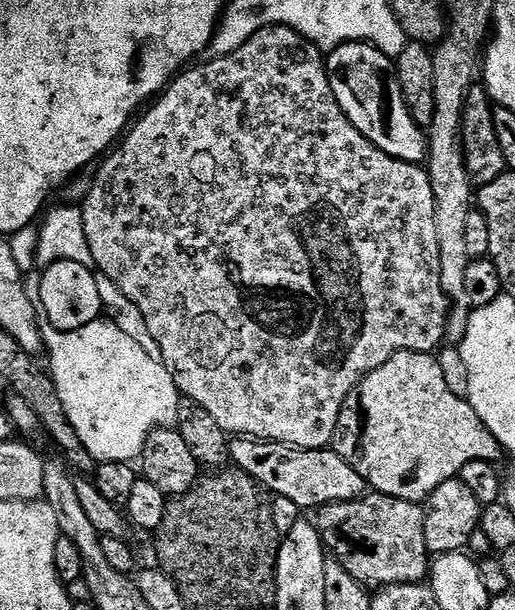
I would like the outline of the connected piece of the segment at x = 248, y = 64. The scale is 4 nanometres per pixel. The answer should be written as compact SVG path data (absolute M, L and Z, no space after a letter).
M266 27L258 31L253 37L249 37L249 41L245 41L245 45L241 45L241 49L233 49L233 53L211 57L208 60L208 63L203 63L200 67L188 66L186 70L176 75L167 84L162 94L134 120L133 126L122 136L118 146L98 164L98 167L100 166L99 172L93 175L89 193L81 201L86 240L89 243L90 252L93 253L93 261L97 271L109 277L109 280L113 281L113 284L117 285L117 288L121 289L129 297L129 300L133 301L134 305L137 305L142 316L145 317L149 334L157 341L158 348L161 349L163 364L167 366L173 381L179 386L180 396L196 402L203 410L204 416L210 422L212 419L221 430L228 431L228 436L268 439L274 443L287 443L291 447L304 447L306 451L318 451L326 448L334 440L341 409L345 405L349 393L363 380L363 376L368 375L373 369L385 365L385 361L389 361L389 357L393 357L397 353L402 351L431 353L444 342L447 334L449 304L447 294L443 292L441 285L441 249L437 249L433 185L429 181L426 170L420 164L406 163L400 159L395 159L381 149L377 149L377 145L370 143L351 124L349 117L345 117L341 105L337 105L337 97L333 97L333 89L329 85L329 77L327 76L324 52L320 51L315 44L310 43L303 35L298 35L291 27Z

